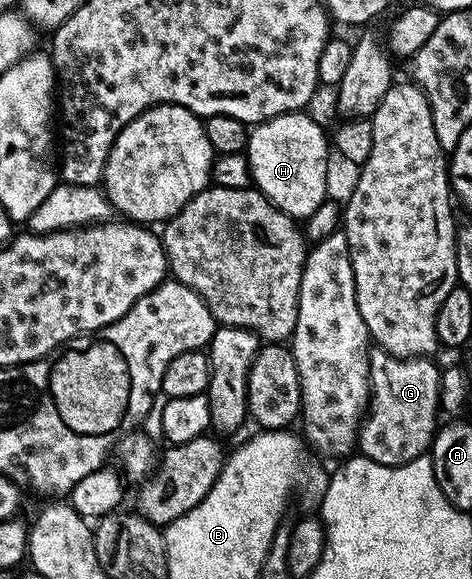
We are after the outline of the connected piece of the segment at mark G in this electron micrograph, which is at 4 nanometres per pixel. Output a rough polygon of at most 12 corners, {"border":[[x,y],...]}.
{"border":[[370,349],[362,455],[395,468],[430,449],[441,368]]}

